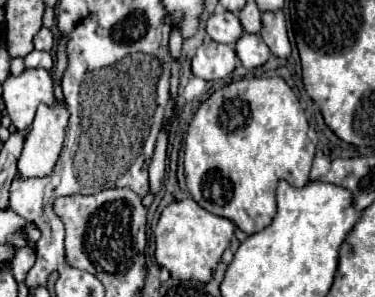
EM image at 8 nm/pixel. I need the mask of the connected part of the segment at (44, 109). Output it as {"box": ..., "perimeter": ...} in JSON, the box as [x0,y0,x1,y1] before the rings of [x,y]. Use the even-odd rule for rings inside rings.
{"box":[19,103,67,177],"perimeter":[[[55,103],[53,107],[41,105],[35,121],[25,137],[23,153],[19,157],[19,177],[47,177],[59,159],[63,147],[63,135],[67,127],[67,107]]]}

